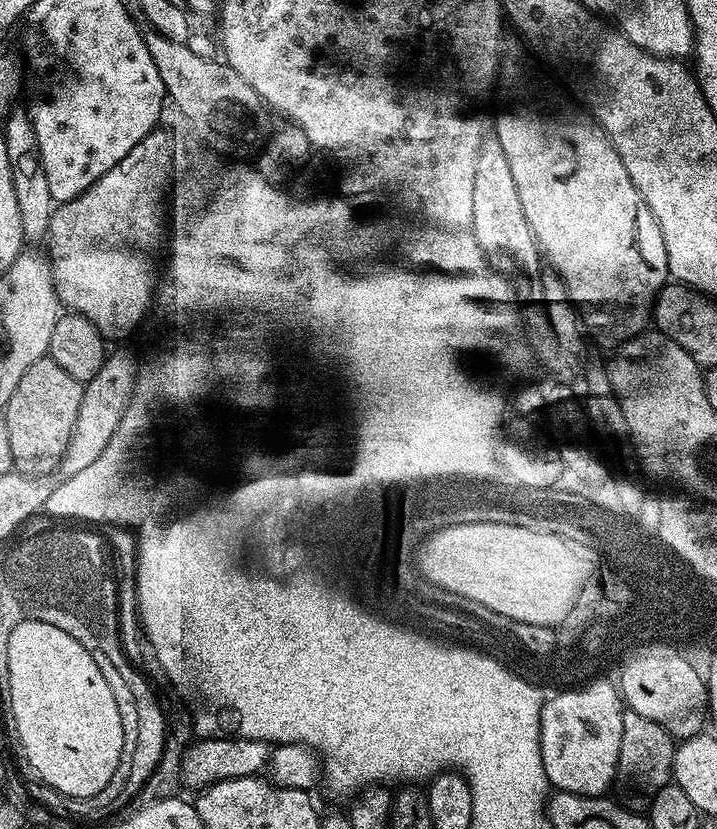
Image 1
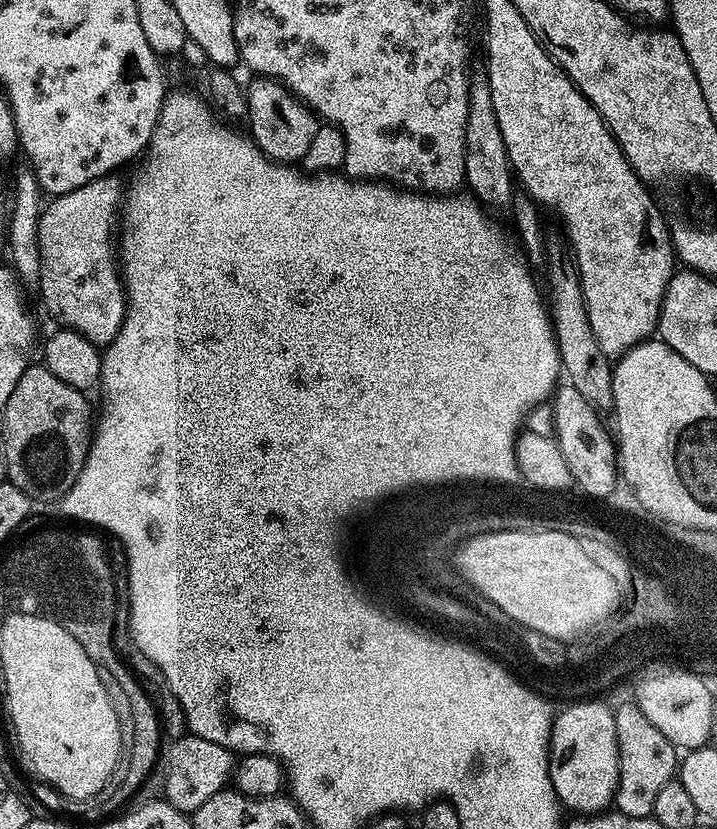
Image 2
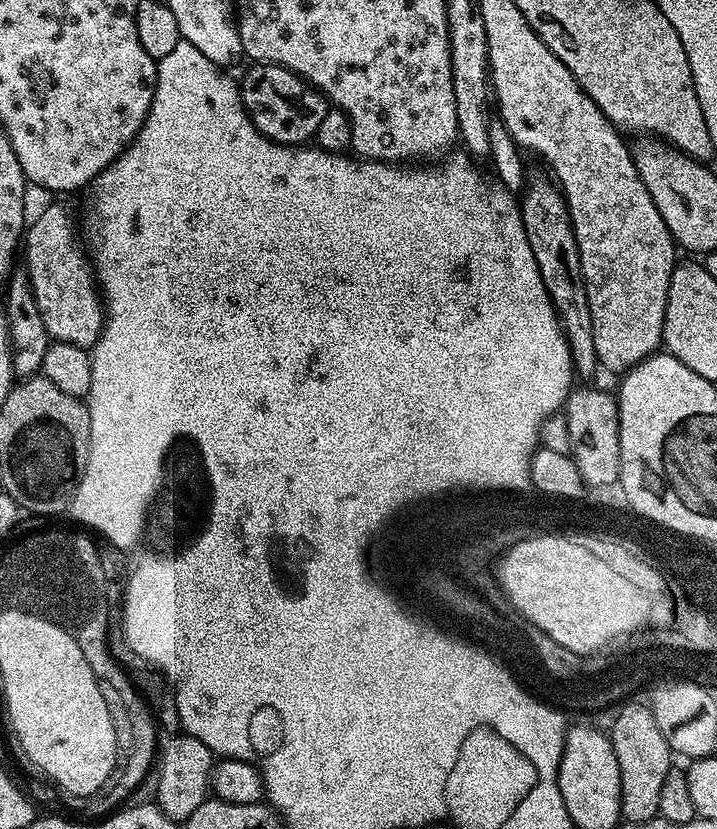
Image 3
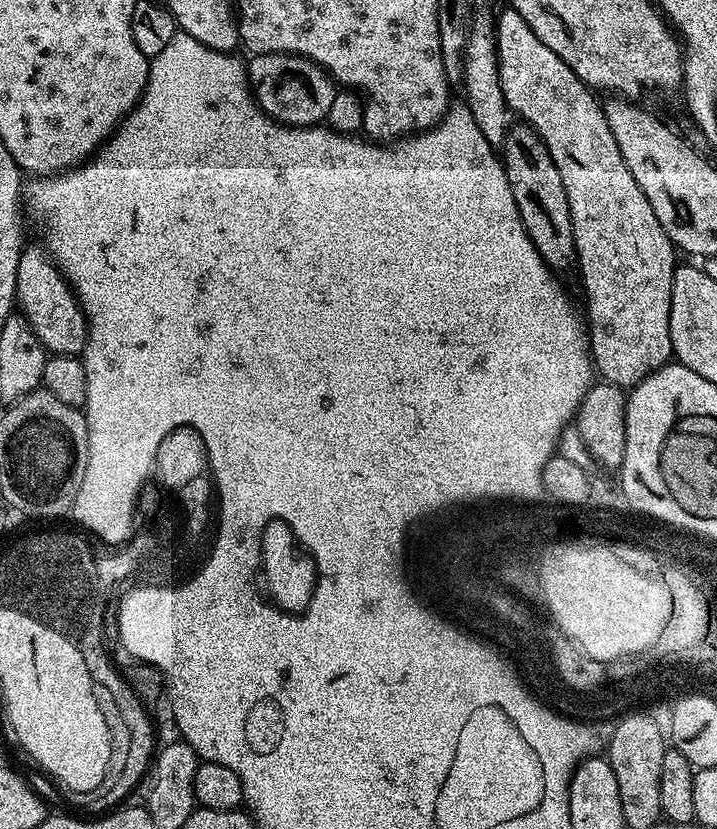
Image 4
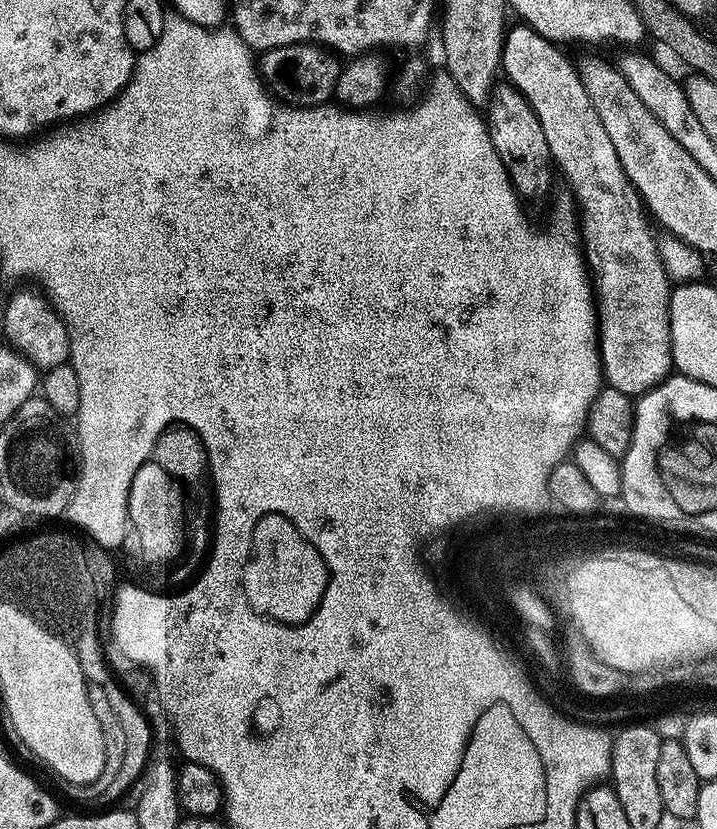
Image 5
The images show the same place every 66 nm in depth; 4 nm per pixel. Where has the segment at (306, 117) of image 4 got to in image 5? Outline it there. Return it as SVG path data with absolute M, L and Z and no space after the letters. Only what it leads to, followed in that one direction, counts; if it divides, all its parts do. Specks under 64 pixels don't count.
M291 44L267 49L261 55L258 67L265 81L285 103L295 104L297 107L312 107L331 101L342 64L329 49L321 45Z

